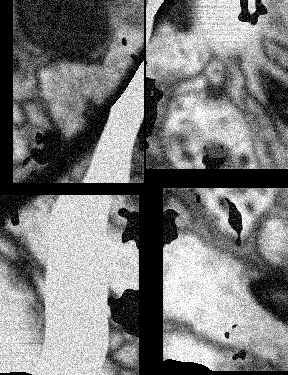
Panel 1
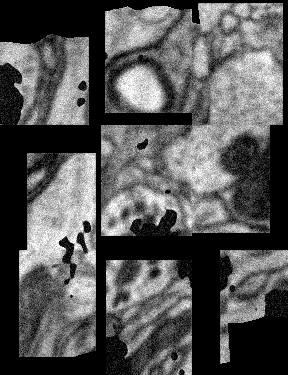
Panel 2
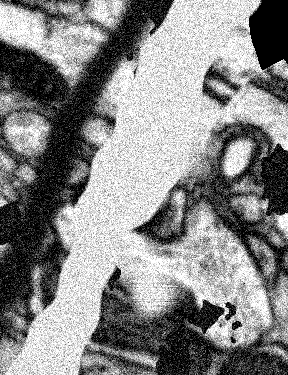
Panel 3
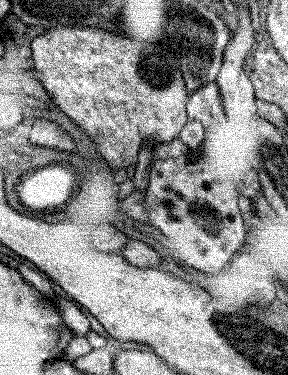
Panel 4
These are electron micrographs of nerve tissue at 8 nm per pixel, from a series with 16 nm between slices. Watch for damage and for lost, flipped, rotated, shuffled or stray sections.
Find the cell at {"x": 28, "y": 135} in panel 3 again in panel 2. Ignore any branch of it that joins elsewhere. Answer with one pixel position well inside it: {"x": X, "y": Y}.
{"x": 82, "y": 297}

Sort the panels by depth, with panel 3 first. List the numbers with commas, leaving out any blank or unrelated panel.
3, 4, 1, 2

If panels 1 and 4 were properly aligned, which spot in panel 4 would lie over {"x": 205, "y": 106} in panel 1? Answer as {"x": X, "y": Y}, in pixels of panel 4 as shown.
{"x": 184, "y": 172}

